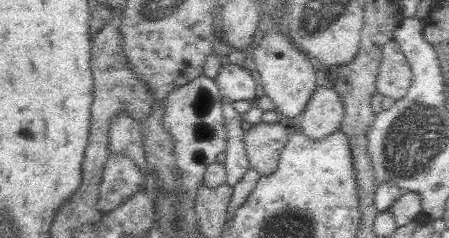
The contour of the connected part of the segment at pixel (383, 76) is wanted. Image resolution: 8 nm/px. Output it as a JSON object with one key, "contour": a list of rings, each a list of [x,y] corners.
{"contour":[[[392,39],[382,47],[382,59],[376,75],[376,93],[398,101],[408,93],[410,85],[412,85],[410,65],[398,43]]]}

